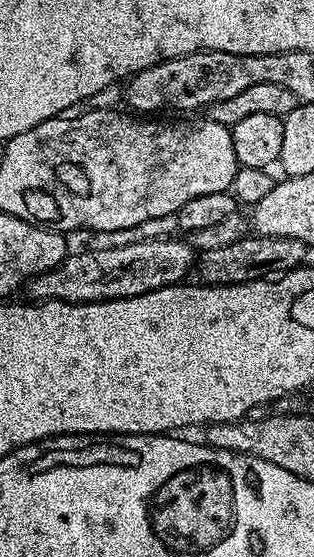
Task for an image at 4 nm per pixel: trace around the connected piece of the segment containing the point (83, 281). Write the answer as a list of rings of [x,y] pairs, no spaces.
[[[179,236],[164,238],[140,237],[139,242],[124,246],[107,246],[104,250],[83,250],[67,257],[49,272],[39,274],[26,283],[26,297],[41,302],[104,302],[141,296],[157,288],[177,286],[197,266],[197,251],[190,241]]]

